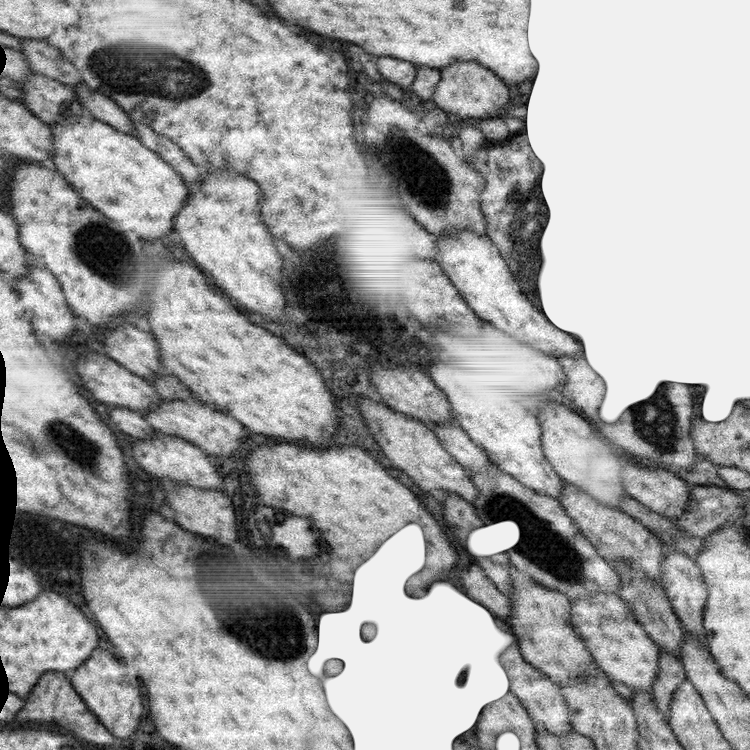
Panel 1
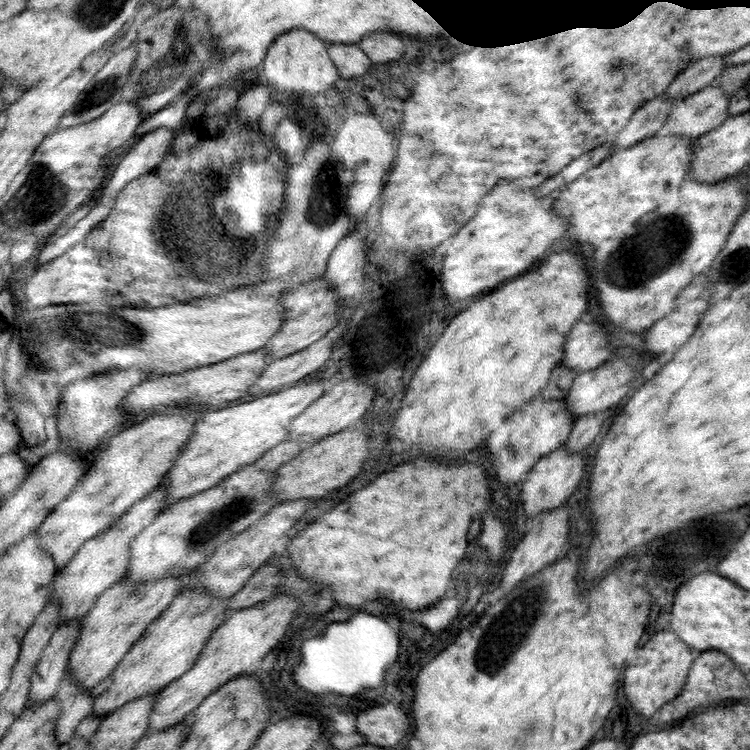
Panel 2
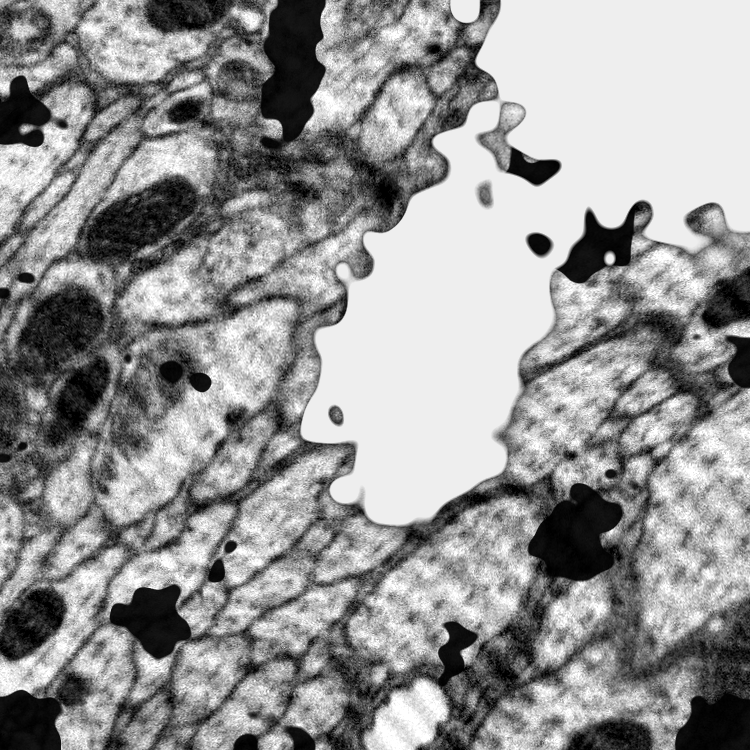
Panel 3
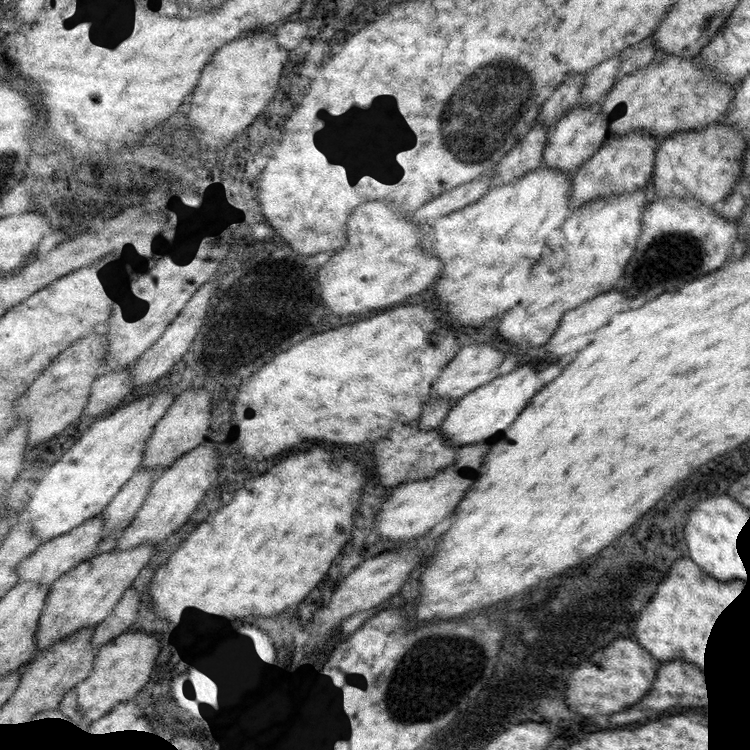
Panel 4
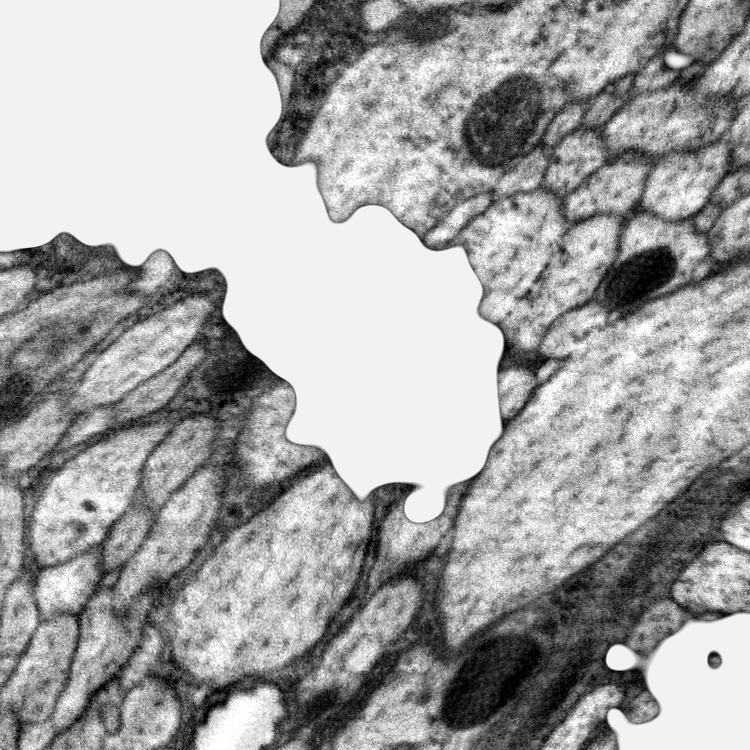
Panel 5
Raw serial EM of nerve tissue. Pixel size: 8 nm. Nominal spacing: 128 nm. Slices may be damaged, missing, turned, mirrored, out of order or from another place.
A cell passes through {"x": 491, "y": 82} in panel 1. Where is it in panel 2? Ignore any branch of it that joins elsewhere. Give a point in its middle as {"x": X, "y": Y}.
{"x": 299, "y": 61}

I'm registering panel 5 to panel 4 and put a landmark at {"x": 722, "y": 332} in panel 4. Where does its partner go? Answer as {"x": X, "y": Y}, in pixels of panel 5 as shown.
{"x": 705, "y": 338}

